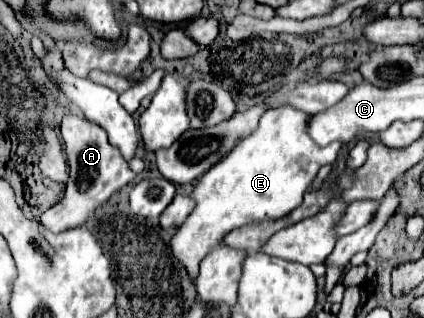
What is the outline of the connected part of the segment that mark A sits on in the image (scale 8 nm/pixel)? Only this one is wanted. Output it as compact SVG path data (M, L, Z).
M69 113L63 115L59 131L67 153L69 179L65 183L65 197L55 207L47 209L39 219L41 225L51 233L63 233L67 229L81 227L99 205L103 205L115 191L119 191L137 177L133 171L129 171L125 159L121 157L121 151L109 143L107 133L101 125Z

